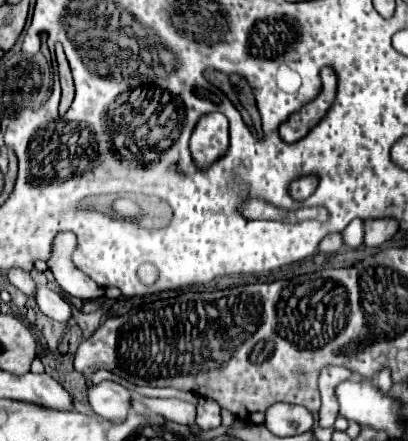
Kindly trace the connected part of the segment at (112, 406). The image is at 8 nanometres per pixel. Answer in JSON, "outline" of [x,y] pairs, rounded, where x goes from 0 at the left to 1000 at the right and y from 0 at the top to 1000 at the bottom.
{"outline":[[[250,864],[216,878],[216,914],[235,941],[270,955],[299,955],[319,932],[319,887],[279,864]]]}

